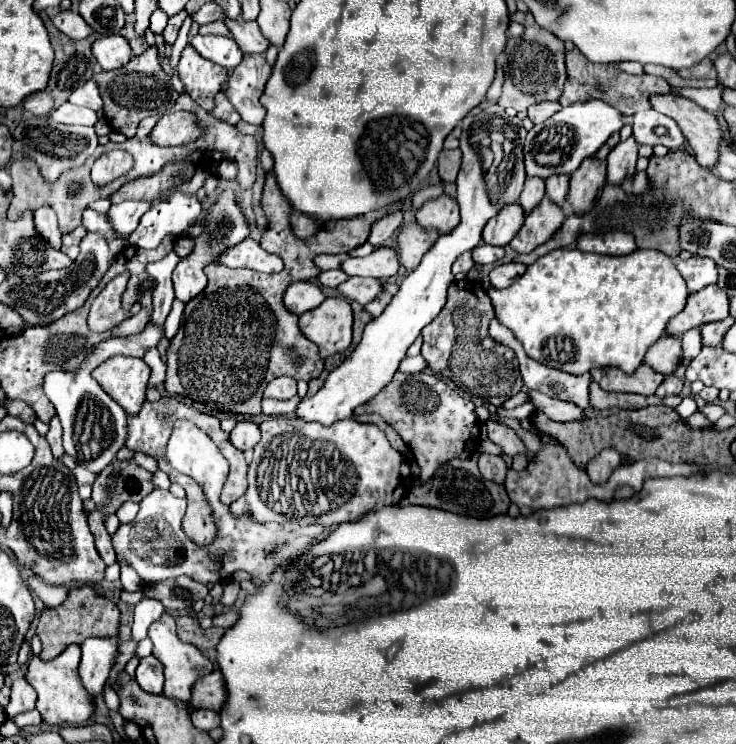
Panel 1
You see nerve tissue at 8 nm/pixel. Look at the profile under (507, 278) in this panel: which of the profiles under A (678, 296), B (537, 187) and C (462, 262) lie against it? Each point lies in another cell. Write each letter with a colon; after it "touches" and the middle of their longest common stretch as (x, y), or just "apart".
A: touches (508, 285)
B: apart
C: apart

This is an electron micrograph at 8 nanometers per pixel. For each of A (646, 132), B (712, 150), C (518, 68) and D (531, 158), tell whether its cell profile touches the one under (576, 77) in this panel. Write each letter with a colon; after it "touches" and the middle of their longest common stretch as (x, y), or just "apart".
A: touches (641, 110)
B: touches (657, 94)
C: touches (566, 76)
D: touches (600, 100)

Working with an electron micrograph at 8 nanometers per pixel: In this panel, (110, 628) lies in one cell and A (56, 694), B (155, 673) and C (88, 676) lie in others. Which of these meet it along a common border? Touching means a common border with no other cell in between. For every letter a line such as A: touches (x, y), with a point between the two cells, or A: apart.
A: touches (60, 653)
B: apart
C: touches (99, 637)

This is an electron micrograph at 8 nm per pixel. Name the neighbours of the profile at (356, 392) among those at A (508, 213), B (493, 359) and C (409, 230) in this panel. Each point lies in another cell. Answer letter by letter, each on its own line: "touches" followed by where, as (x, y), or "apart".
A: touches (494, 215)
B: touches (440, 309)
C: touches (424, 253)

